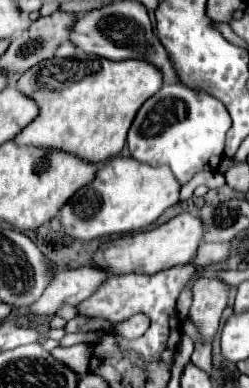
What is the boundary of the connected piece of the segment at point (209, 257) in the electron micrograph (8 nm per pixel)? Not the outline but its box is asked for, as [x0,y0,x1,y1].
[193,243,231,267]

